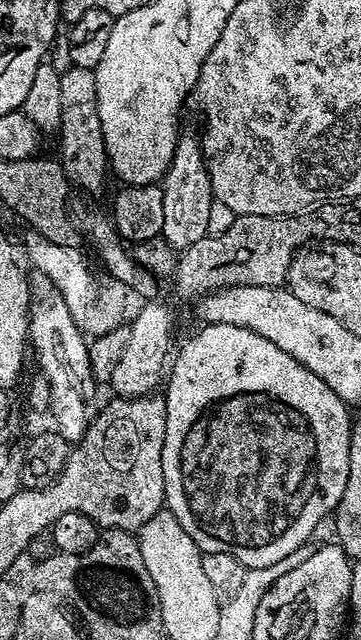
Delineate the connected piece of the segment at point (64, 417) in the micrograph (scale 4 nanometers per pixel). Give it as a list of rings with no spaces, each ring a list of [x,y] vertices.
[[[37,272],[29,275],[30,280],[30,337],[32,354],[38,357],[37,369],[48,380],[52,388],[52,400],[48,411],[54,417],[53,429],[62,434],[71,444],[79,442],[86,434],[86,429],[94,421],[94,373],[90,367],[90,348],[87,335],[76,328],[64,296],[48,276]]]

